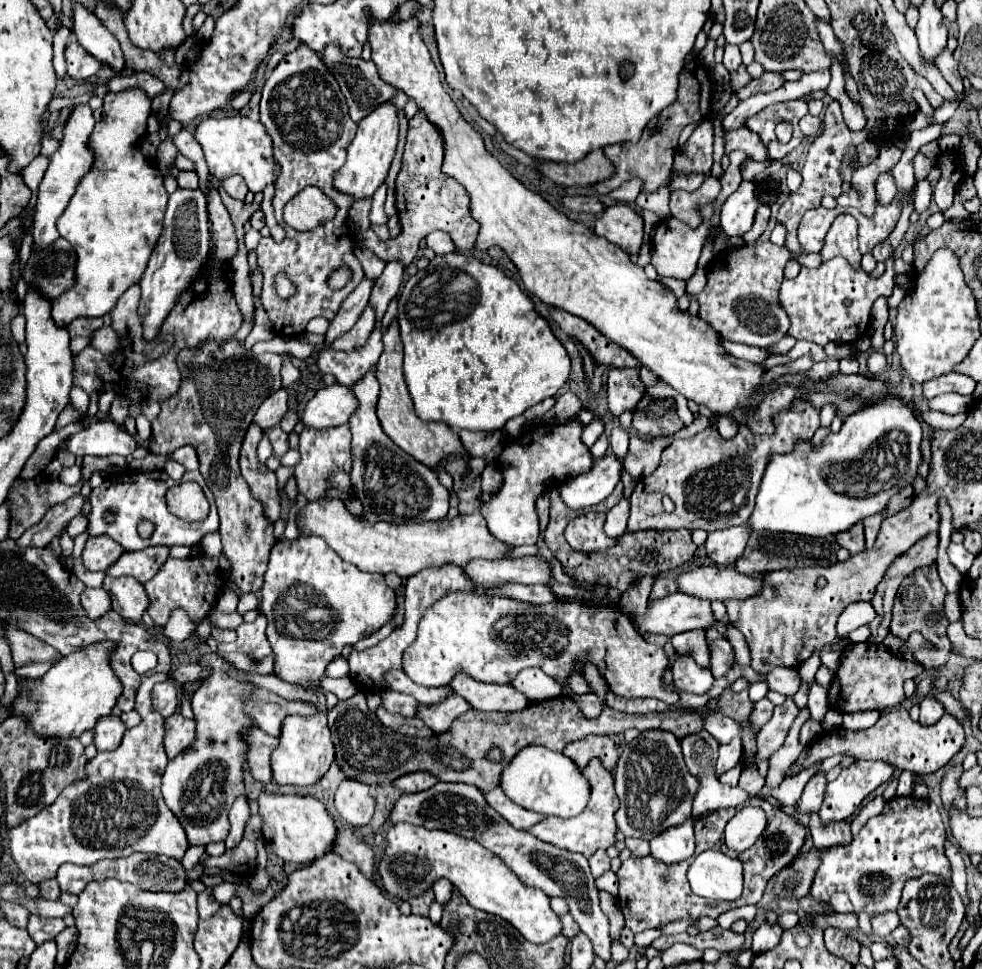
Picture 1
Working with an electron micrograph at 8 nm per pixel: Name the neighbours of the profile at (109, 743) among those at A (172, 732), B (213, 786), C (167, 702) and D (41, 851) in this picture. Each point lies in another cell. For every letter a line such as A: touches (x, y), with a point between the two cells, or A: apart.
A: apart
B: apart
C: apart
D: touches (118, 744)

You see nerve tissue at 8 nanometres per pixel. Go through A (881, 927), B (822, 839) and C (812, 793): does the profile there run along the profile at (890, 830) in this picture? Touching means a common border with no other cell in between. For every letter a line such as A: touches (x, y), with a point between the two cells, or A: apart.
A: touches (883, 913)
B: touches (840, 845)
C: apart

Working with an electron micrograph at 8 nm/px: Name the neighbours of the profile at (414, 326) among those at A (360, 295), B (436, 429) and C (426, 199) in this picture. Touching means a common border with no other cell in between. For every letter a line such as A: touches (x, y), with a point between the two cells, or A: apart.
A: apart
B: touches (408, 388)
C: touches (462, 252)

